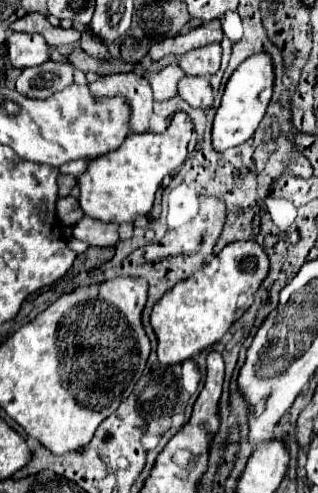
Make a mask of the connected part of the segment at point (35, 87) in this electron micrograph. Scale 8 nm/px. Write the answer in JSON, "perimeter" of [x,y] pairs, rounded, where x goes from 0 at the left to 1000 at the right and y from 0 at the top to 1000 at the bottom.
{"perimeter":[[[164,126],[75,138],[63,158],[50,162],[50,183],[82,199],[107,203],[157,199],[164,191],[195,187],[208,174],[233,166],[226,142],[233,142],[226,130],[164,130]]]}

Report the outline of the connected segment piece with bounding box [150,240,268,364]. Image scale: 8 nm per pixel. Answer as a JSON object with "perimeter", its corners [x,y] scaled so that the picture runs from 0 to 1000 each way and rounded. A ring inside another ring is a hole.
{"perimeter":[[[799,487],[711,495],[635,548],[566,568],[484,617],[472,657],[497,686],[497,730],[509,738],[579,734],[629,710],[686,694],[780,621],[805,584],[843,556],[843,519]]]}

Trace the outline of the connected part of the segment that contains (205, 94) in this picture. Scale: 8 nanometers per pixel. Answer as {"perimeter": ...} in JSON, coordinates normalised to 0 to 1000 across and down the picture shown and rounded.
{"perimeter":[[[572,158],[560,166],[560,195],[610,219],[660,219],[673,207],[654,158]]]}

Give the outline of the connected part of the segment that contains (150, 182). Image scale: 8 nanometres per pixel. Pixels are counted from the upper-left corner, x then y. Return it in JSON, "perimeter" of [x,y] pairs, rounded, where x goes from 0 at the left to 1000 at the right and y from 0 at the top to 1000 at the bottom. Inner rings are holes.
{"perimeter":[[[547,231],[528,260],[503,272],[403,272],[371,304],[352,304],[314,320],[277,325],[270,349],[245,361],[245,406],[270,438],[321,450],[421,450],[440,438],[472,434],[484,398],[516,357],[547,353],[585,325],[585,296],[604,280],[604,247],[591,231]]]}

